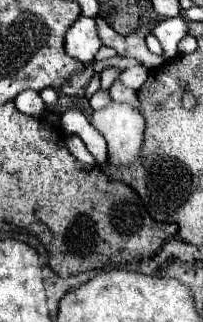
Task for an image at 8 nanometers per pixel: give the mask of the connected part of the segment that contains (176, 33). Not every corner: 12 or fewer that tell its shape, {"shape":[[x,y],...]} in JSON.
{"shape":[[181,16],[163,20],[153,32],[163,58],[177,56],[177,44],[187,36]]}

